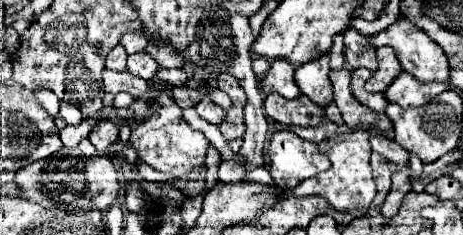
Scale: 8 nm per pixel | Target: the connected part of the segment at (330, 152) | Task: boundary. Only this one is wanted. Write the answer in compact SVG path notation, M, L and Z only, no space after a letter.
M351 131L347 135L333 135L331 139L321 141L319 149L321 149L321 153L325 153L331 159L331 169L315 175L315 179L307 179L303 183L299 183L295 189L282 191L276 187L275 193L283 198L319 195L319 197L325 197L341 213L349 213L353 217L365 217L367 209L377 193L371 165L369 165L369 157L371 157L369 133L367 131Z

